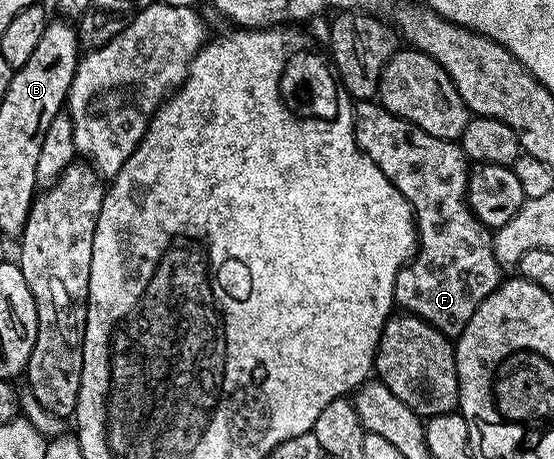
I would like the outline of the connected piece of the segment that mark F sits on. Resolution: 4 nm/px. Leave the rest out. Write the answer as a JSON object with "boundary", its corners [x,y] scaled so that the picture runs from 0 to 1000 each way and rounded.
{"boundary":[[[650,216],[639,229],[643,259],[643,312],[650,327],[668,344],[671,353],[690,373],[690,381],[697,381],[697,390],[704,390],[704,399],[711,399],[711,407],[718,407],[718,416],[726,416],[726,425],[744,444],[744,462],[751,468],[751,505],[755,510],[755,540],[742,569],[735,577],[726,580],[722,597],[715,603],[715,623],[711,625],[711,656],[717,667],[722,664],[731,684],[745,691],[760,691],[771,708],[780,708],[791,723],[800,725],[810,739],[829,736],[830,723],[841,712],[841,704],[848,704],[848,695],[856,686],[856,678],[863,678],[863,669],[874,654],[892,636],[903,621],[906,610],[906,580],[903,566],[892,556],[888,545],[888,510],[890,501],[883,499],[861,477],[852,464],[850,451],[845,447],[845,379],[848,370],[848,353],[838,322],[823,307],[807,307],[805,303],[791,303],[783,294],[776,294],[769,285],[762,285],[762,277],[755,277],[745,264],[735,264],[731,255],[711,251],[704,240],[693,235],[691,229],[671,216]]]}

